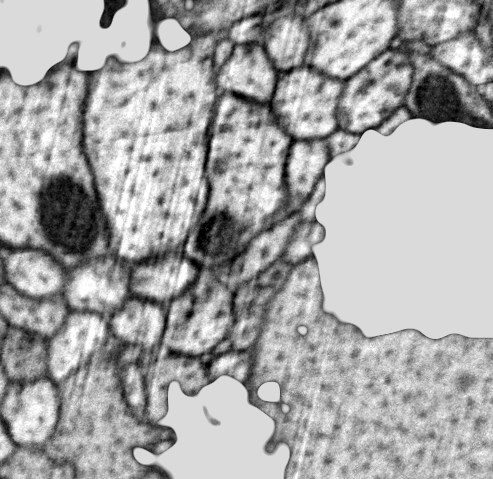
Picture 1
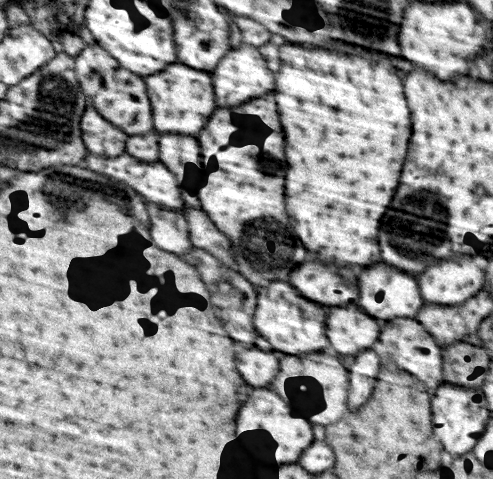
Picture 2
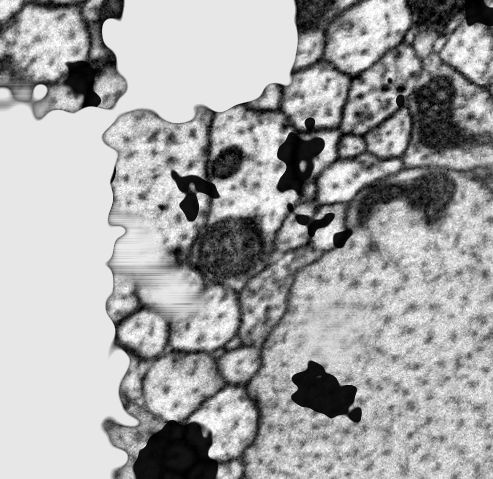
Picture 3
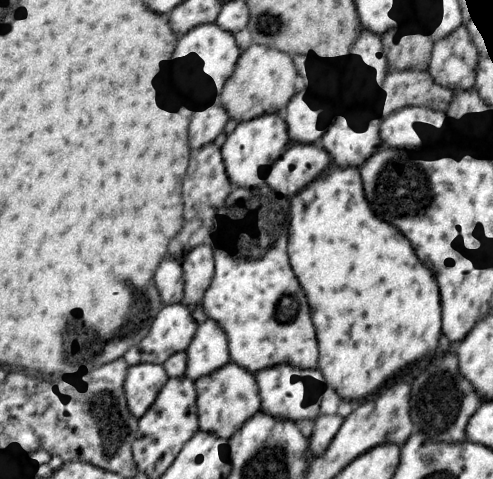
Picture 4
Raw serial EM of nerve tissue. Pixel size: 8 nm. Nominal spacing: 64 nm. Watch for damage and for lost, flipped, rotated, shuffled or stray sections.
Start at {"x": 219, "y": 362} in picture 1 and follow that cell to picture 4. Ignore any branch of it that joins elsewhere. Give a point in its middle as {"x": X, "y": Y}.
{"x": 210, "y": 120}

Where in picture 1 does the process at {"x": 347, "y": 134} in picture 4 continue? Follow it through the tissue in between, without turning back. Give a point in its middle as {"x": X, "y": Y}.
{"x": 89, "y": 286}

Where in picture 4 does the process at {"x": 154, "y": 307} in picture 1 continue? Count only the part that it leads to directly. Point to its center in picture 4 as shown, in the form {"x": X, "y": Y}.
{"x": 308, "y": 117}

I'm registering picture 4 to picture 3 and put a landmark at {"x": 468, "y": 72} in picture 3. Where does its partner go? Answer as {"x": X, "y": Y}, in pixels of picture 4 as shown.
{"x": 91, "y": 471}

